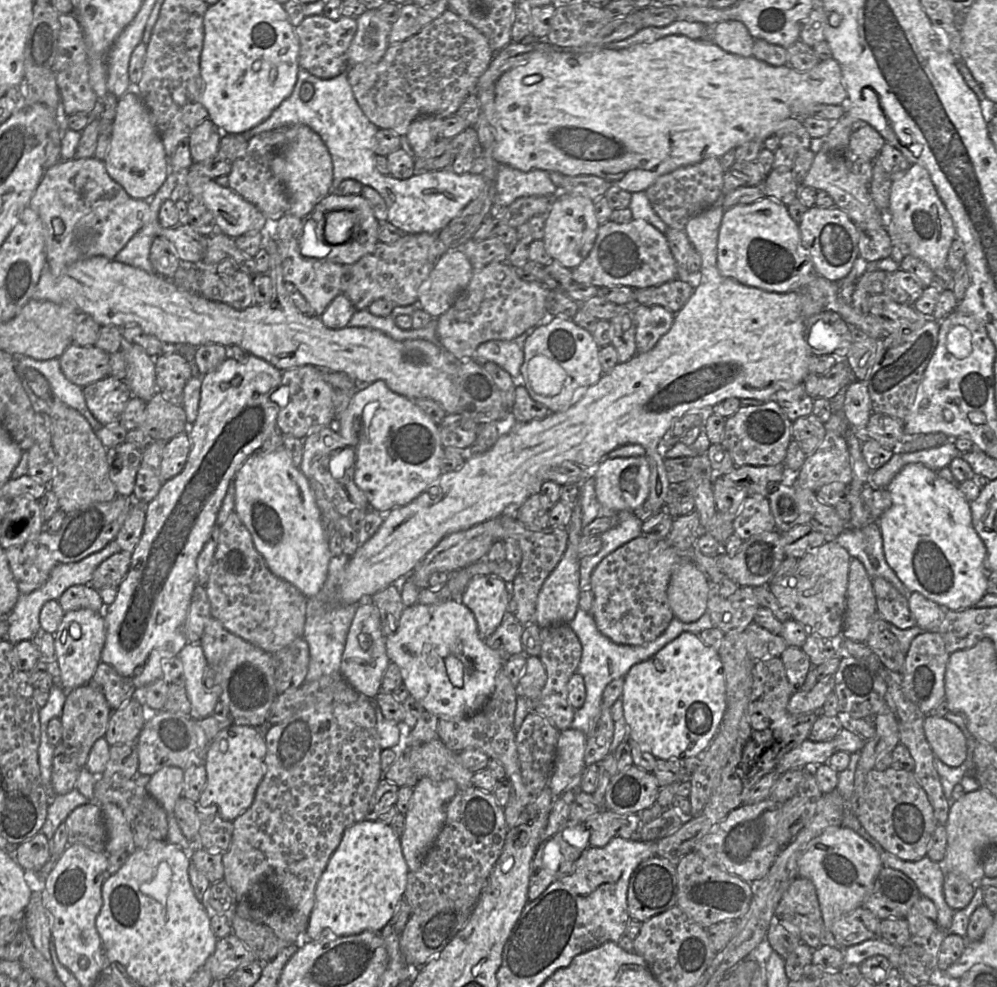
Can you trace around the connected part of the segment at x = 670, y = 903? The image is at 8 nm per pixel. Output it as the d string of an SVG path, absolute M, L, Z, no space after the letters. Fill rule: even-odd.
M655 856L640 863L633 871L627 890L630 919L640 923L676 905L676 867Z

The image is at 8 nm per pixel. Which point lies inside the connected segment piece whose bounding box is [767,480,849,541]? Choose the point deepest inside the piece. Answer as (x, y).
(809, 510)

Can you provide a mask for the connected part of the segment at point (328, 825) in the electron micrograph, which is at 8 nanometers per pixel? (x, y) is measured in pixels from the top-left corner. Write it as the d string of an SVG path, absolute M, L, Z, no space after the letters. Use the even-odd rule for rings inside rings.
M360 696L352 704L331 704L325 707L311 707L300 710L281 723L269 726L263 733L266 743L265 755L265 774L259 783L253 803L240 816L235 818L233 823L233 833L229 849L222 854L224 866L224 880L234 893L234 905L240 901L249 901L252 903L249 911L249 920L253 920L269 927L274 934L291 944L299 944L306 941L305 931L308 925L309 917L314 906L315 888L325 867L341 842L343 833L349 826L360 822L369 815L369 804L371 798L383 778L381 769L381 751L379 736L377 732L377 719L375 703L373 699Z

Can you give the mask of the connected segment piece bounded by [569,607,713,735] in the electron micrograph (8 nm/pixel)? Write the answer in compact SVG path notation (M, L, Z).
M580 607L569 625L579 638L582 646L582 656L576 672L583 677L586 688L584 704L581 708L575 710L571 728L580 730L586 735L591 728L594 718L600 712L602 693L610 682L625 677L632 666L653 657L659 650L677 638L681 633L689 632L699 635L702 631L713 627L708 612L705 612L697 621L691 623L684 623L674 617L665 631L655 640L643 645L620 645L612 642L609 638L600 633L592 615Z

